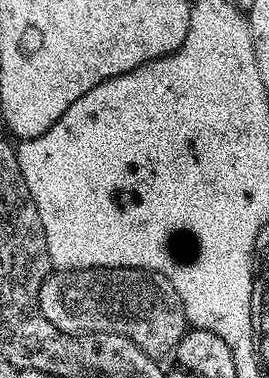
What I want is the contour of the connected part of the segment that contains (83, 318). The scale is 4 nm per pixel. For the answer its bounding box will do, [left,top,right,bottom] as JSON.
[40,267,190,361]

